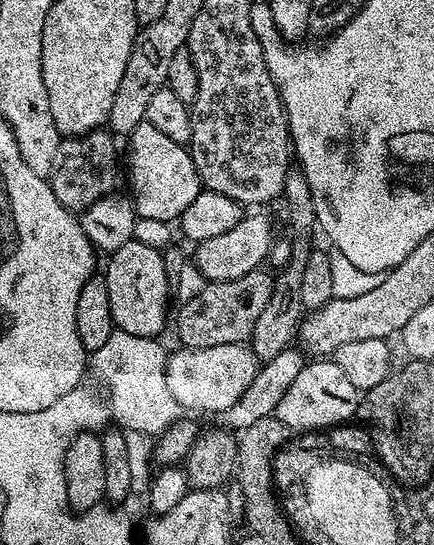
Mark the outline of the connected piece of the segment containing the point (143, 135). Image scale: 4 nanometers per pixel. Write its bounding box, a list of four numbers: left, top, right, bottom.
[128,121,203,223]

